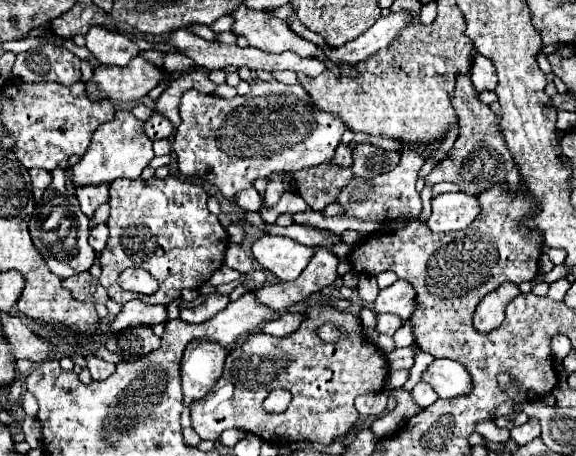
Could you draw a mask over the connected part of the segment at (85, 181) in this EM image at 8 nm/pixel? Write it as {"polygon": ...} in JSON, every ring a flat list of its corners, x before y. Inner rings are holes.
{"polygon":[[116,111,116,117,110,123,104,123,96,129,92,143,84,157,70,167,74,187,82,185,98,185,98,183,112,183,118,177,138,179,144,167,152,161,152,141,146,137,142,129,142,121,136,119,130,111]]}

